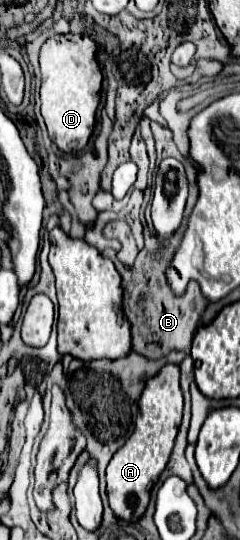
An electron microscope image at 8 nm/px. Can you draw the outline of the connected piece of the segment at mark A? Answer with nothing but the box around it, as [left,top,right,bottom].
[106,365,182,521]

